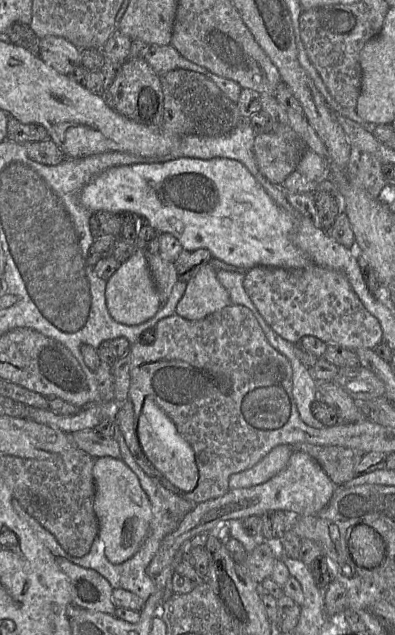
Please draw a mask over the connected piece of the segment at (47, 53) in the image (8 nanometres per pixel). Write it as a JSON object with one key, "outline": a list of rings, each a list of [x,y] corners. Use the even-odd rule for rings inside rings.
{"outline":[[[46,36],[40,39],[39,57],[57,72],[69,75],[81,65],[81,50],[58,36]]]}

